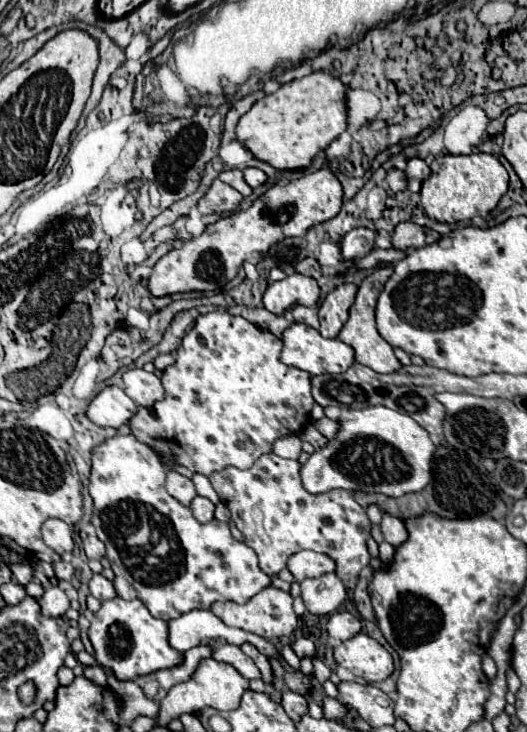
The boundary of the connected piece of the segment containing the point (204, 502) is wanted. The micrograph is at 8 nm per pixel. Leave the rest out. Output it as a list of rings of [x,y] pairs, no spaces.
[[[195,497],[193,503],[191,503],[191,511],[193,511],[193,517],[199,523],[209,523],[213,519],[215,505],[209,499],[205,499],[205,497]]]

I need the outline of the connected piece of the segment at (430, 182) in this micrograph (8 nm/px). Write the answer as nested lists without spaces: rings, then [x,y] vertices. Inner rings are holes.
[[[473,153],[473,155],[441,155],[433,157],[431,177],[423,181],[421,187],[421,207],[429,219],[439,223],[459,223],[465,219],[473,219],[475,215],[485,217],[493,211],[499,199],[505,195],[509,185],[507,169],[501,161],[487,153]]]

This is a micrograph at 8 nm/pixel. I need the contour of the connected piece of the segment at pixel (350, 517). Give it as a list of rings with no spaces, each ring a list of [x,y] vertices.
[[[265,453],[251,469],[227,467],[209,477],[217,495],[231,511],[231,519],[243,533],[245,543],[257,553],[259,567],[267,575],[277,575],[285,569],[291,553],[313,549],[335,561],[335,575],[347,589],[355,589],[357,575],[369,565],[367,537],[371,521],[365,509],[353,499],[351,491],[333,489],[311,495],[299,481],[301,465],[293,459],[283,459],[275,453]]]

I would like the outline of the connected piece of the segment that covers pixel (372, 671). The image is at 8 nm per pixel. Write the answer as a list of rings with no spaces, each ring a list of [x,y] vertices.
[[[359,633],[333,649],[335,663],[349,669],[355,677],[363,677],[367,683],[377,683],[393,673],[393,659],[389,651],[373,637]]]

